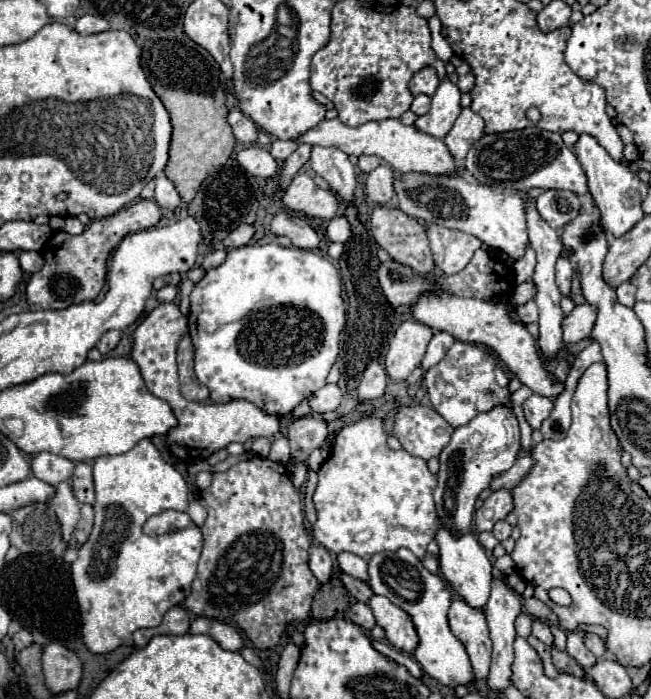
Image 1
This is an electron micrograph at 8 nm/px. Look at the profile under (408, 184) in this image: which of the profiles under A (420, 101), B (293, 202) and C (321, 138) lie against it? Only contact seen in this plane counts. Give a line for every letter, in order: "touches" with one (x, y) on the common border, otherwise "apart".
A: apart
B: apart
C: touches (428, 173)

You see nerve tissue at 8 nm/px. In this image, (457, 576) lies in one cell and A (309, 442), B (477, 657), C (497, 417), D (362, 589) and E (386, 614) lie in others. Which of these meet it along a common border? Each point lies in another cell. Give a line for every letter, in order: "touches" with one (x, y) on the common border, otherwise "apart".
A: apart
B: touches (469, 602)
C: touches (453, 523)
D: apart
E: apart

